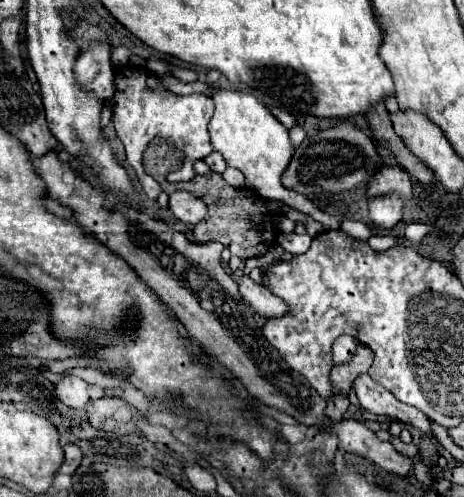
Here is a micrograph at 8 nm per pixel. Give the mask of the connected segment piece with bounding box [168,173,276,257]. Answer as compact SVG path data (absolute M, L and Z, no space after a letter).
M212 173L212 175L196 175L194 181L188 183L176 183L168 187L170 191L190 191L198 199L202 199L208 207L206 217L194 225L192 239L198 243L208 243L208 241L220 241L224 247L230 249L232 255L244 255L244 257L258 257L268 251L268 247L274 245L276 239L276 227L272 217L266 211L266 203L254 195L248 189L234 189L230 187L222 175Z

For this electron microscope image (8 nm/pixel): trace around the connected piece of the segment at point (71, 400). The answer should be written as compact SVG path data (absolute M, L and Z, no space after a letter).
M64 377L54 385L56 397L72 407L72 409L84 409L86 403L90 401L88 397L88 385L80 377Z

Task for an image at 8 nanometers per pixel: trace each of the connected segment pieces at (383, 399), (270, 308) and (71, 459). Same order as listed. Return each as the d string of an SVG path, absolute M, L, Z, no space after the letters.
M360 375L356 379L354 391L356 391L356 397L358 397L360 405L366 411L370 411L374 415L388 415L396 421L402 421L402 423L408 423L408 425L416 427L422 433L432 433L432 425L420 409L410 407L406 403L400 403L394 395L384 391L384 387L380 387L368 375Z
M222 261L222 267L226 269L226 273L230 277L234 277L234 281L238 281L238 289L240 295L246 299L246 303L250 303L258 315L262 317L282 317L288 313L288 305L276 295L270 295L270 291L262 285L262 283L252 283L252 279L248 275L244 275L244 271L230 271L230 265Z
M66 445L66 447L64 447L64 455L66 455L66 459L64 459L62 467L60 467L60 473L74 475L74 471L76 471L76 469L80 467L80 463L82 463L82 451L80 451L80 447L76 447L76 445Z

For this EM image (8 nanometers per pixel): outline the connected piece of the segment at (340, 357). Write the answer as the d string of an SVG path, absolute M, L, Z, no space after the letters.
M342 335L342 337L338 337L338 339L334 341L334 345L332 345L334 363L336 363L336 365L338 365L338 363L344 363L348 357L354 355L356 347L358 347L358 341L352 339L350 335Z

